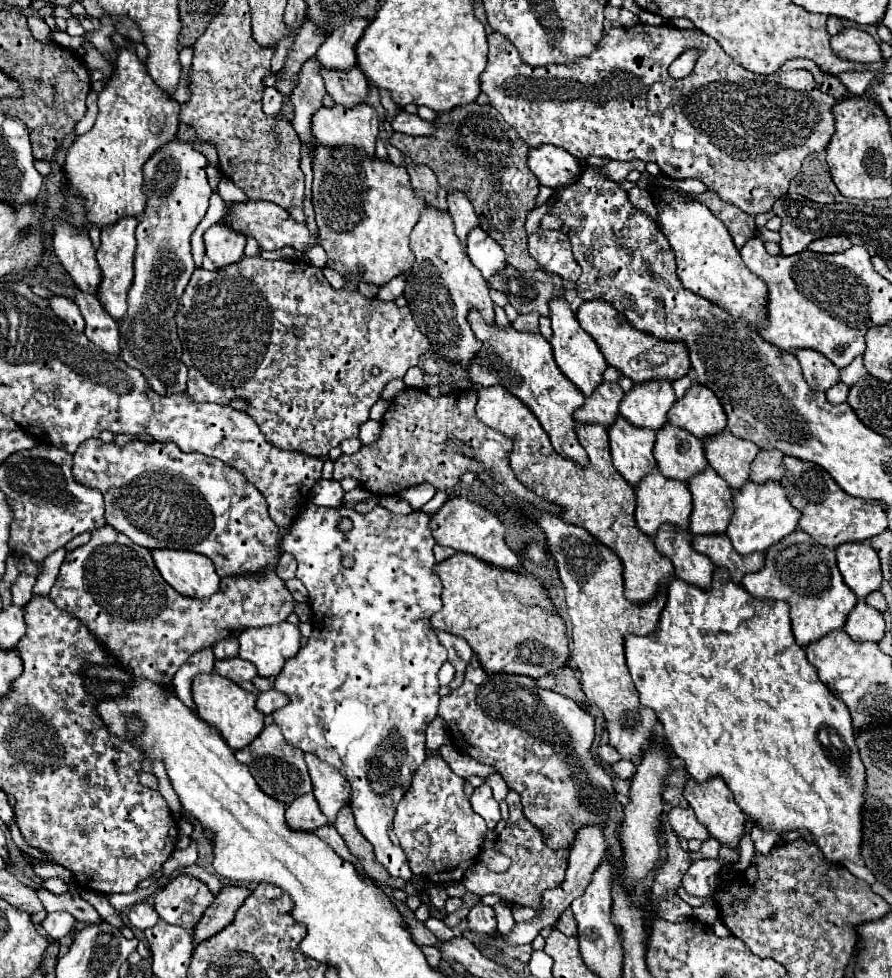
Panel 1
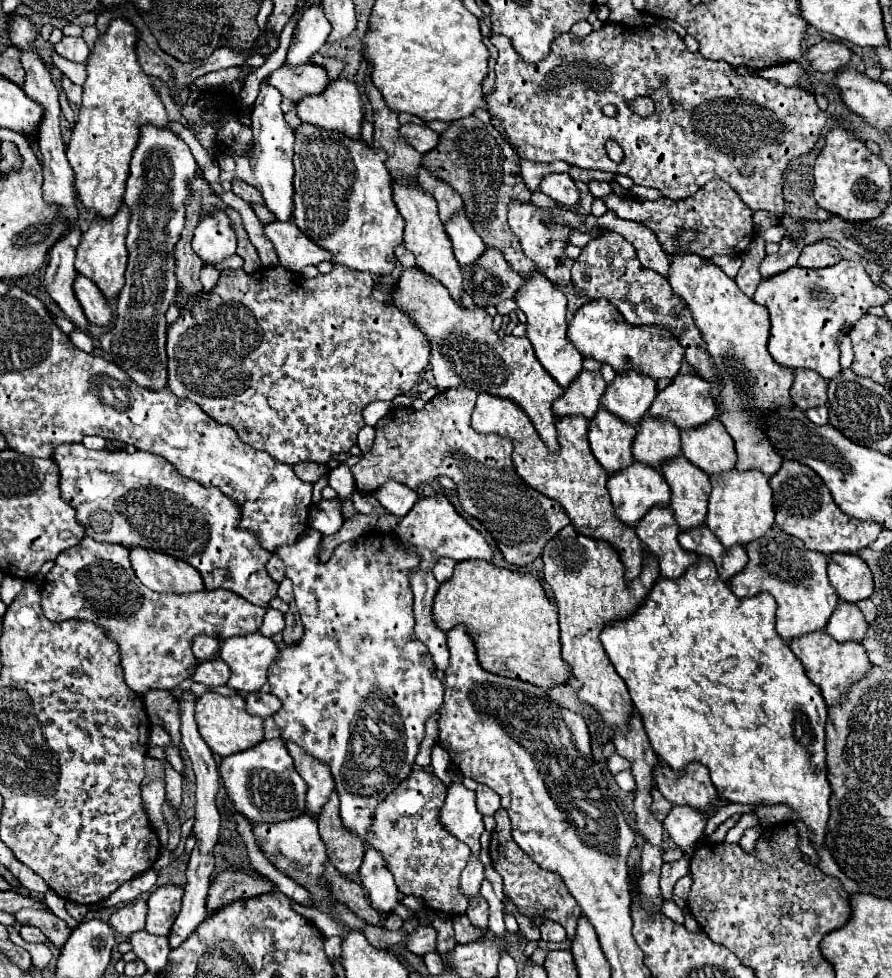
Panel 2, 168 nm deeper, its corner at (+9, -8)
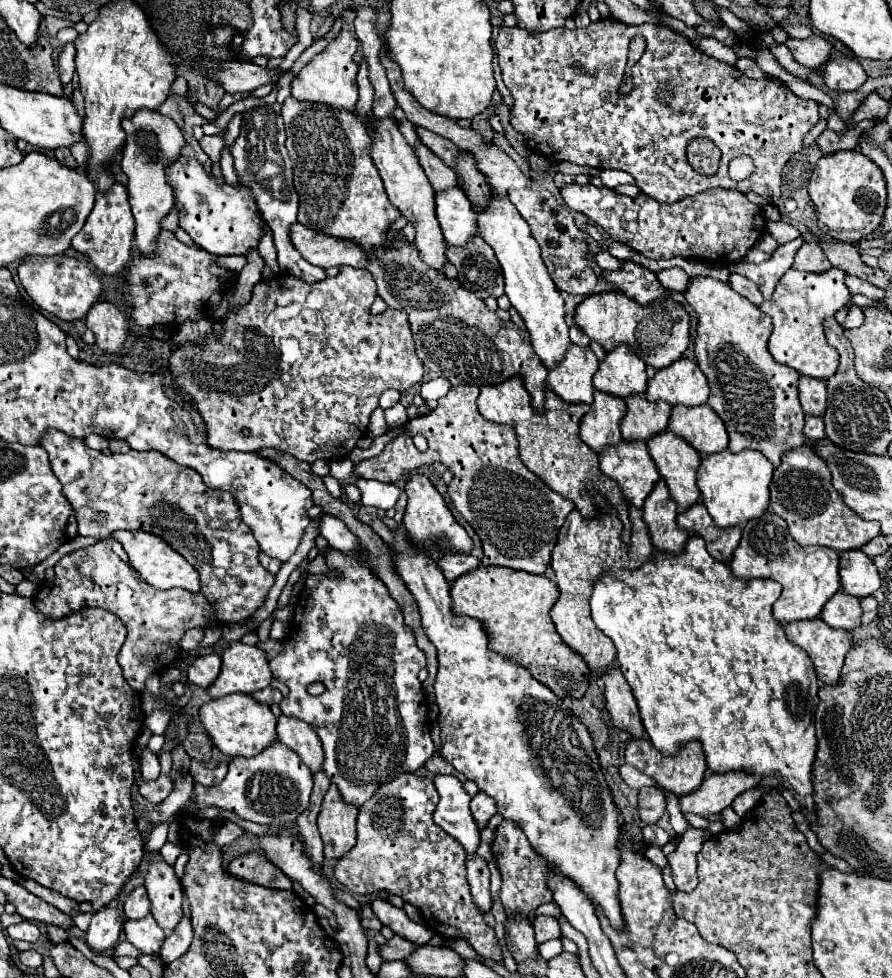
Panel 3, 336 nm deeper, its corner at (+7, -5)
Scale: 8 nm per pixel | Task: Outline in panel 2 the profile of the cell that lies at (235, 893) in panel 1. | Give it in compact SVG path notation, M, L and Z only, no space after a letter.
M224 870L224 872L216 874L214 882L210 884L206 910L208 910L208 914L214 914L222 906L228 906L236 900L246 900L246 898L266 894L272 888L274 888L274 884L268 880L254 880L240 870Z

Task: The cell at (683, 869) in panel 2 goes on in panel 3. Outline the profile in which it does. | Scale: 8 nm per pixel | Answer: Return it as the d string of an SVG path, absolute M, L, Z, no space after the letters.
M648 847L648 849L646 849L646 857L648 857L652 863L656 863L660 869L668 865L666 855L662 853L662 849L660 849L660 847Z

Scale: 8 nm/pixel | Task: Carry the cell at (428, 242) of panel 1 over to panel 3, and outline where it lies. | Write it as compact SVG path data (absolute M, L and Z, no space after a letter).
M368 113L368 121L366 121L368 129L370 129L370 137L372 137L372 161L376 165L376 169L380 171L380 177L384 181L384 189L388 193L390 203L400 209L400 213L414 223L416 229L416 241L414 245L420 251L420 257L426 265L434 267L434 269L444 269L444 261L446 261L446 243L442 237L442 231L438 227L436 215L434 215L434 189L430 187L430 181L426 179L418 157L414 155L414 149L406 143L406 139L402 137L402 133L398 131L396 119L394 117L386 117L386 119L376 119L372 113Z

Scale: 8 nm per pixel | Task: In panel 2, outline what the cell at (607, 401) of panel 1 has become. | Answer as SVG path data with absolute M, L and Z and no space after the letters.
M582 372L566 390L564 396L558 398L552 406L552 412L562 416L584 416L588 420L594 418L600 408L600 400L604 396L606 382L600 372Z

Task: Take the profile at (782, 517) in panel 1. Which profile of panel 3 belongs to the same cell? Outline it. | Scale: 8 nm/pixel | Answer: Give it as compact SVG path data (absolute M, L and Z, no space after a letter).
M730 449L700 455L698 469L698 489L702 495L702 503L706 505L710 517L718 527L732 527L738 523L746 523L752 517L762 515L768 509L768 485L772 481L772 463L758 451L740 451L732 453Z

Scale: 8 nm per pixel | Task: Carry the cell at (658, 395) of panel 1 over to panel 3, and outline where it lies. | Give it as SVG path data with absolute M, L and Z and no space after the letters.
M624 345L614 347L612 351L606 353L606 357L600 361L598 371L594 373L594 387L602 393L610 393L610 395L618 395L618 397L628 397L632 393L644 393L646 391L646 363L630 349Z

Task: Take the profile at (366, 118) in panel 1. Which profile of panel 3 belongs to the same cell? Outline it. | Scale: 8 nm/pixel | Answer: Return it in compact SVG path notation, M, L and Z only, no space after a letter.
M340 31L330 45L314 55L310 63L292 79L292 97L300 101L318 101L332 107L344 107L348 111L354 111L354 105L358 101L358 87L356 87L356 73L358 65L354 63L354 53L358 47L358 39L350 31Z

